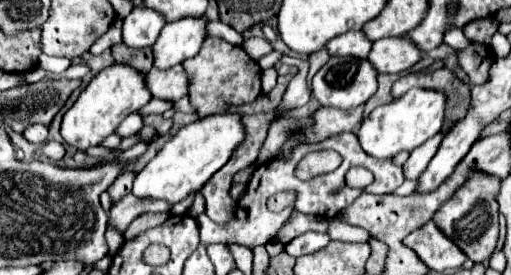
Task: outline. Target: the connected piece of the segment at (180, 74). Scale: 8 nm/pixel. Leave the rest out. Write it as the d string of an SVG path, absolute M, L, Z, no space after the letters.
M182 66L170 68L166 72L158 72L158 68L152 68L144 76L144 82L152 98L178 102L186 94L186 72Z

